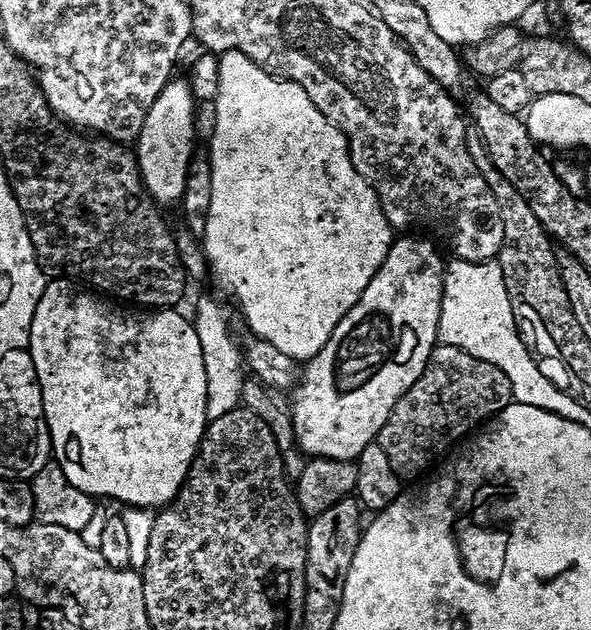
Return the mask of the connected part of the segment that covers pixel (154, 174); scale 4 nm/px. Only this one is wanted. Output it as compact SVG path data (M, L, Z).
M173 76L158 92L142 128L134 140L136 166L140 169L140 185L144 193L156 197L161 208L171 202L179 203L186 188L187 174L196 150L196 109L198 103L192 96L187 77Z

